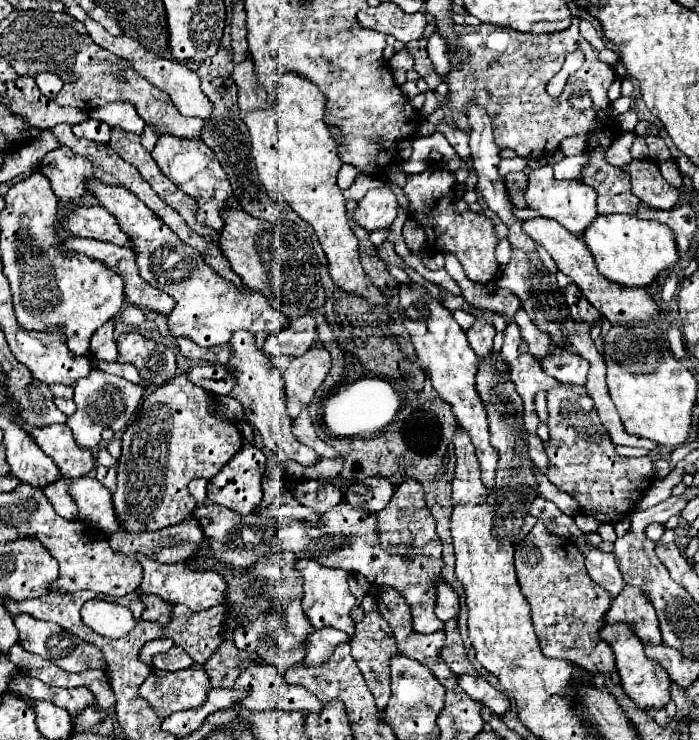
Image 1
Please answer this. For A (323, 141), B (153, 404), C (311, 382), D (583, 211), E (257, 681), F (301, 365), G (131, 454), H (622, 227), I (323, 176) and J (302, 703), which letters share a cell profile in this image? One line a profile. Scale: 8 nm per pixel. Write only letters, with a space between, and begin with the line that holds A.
A I
B G
C F
D
E J
H

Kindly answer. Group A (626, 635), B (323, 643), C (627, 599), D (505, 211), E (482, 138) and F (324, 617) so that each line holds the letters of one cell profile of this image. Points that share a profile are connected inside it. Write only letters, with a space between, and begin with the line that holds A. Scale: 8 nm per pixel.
A
B
C
D E
F

